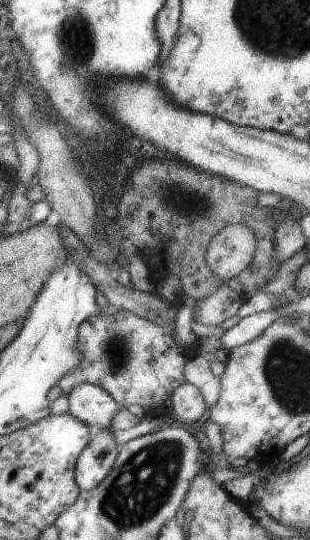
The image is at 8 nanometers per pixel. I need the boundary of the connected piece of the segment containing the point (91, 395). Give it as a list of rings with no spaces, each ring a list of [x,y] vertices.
[[[79,383],[68,395],[68,413],[96,429],[109,428],[111,419],[120,407],[102,388],[91,383]]]

